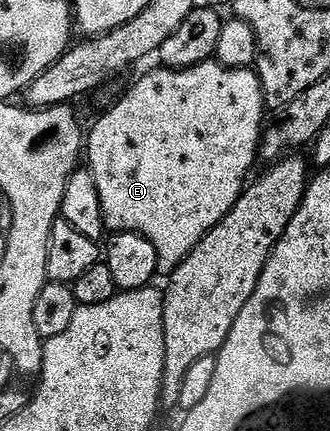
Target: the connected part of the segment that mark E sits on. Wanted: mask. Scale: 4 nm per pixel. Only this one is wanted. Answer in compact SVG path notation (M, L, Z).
M213 59L204 61L185 70L157 70L142 76L98 121L94 129L89 129L88 139L84 144L84 152L90 161L88 167L96 178L96 190L100 190L100 206L104 214L104 222L111 233L139 232L152 246L156 246L158 266L163 273L169 274L178 267L188 254L201 240L220 223L226 215L236 206L236 202L242 196L248 181L251 179L250 171L254 168L254 160L259 159L258 143L262 140L264 119L262 115L268 112L266 99L262 93L262 83L254 68L226 68L223 64Z

